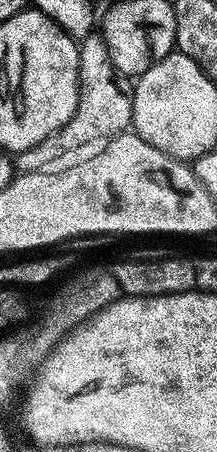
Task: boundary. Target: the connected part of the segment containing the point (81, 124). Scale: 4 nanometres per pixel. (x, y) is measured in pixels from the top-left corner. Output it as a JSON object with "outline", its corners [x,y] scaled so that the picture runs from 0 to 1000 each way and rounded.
{"outline":[[[419,75],[373,91],[359,111],[359,232],[350,252],[267,292],[244,292],[203,314],[129,332],[78,338],[88,383],[171,381],[263,365],[281,345],[396,327],[410,319],[465,321],[475,314],[558,301],[608,274],[604,206],[544,188],[548,170],[507,137],[507,122],[465,77]]]}

